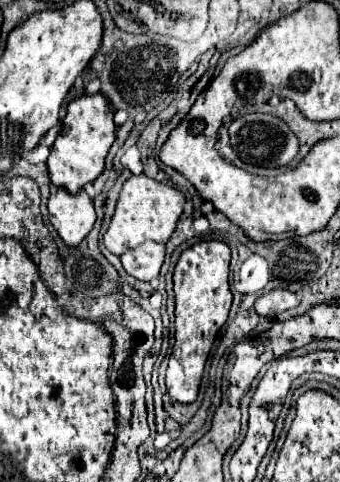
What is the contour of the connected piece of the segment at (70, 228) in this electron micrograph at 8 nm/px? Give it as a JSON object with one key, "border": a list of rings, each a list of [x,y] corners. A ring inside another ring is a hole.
{"border":[[[53,189],[49,197],[49,221],[67,247],[77,247],[95,225],[93,201],[85,191],[69,195],[67,191]]]}

